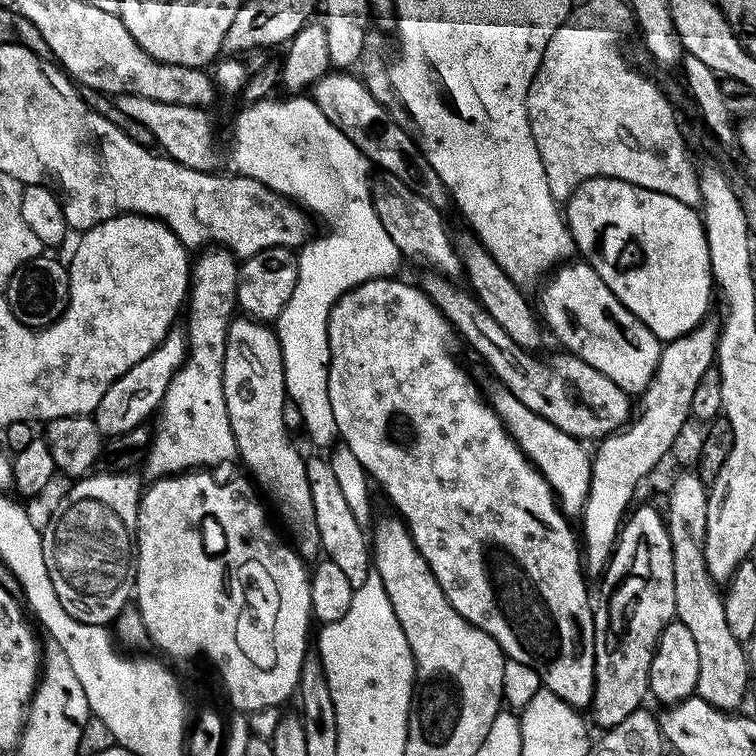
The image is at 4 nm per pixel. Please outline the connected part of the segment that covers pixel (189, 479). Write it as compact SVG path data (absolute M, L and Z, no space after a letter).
M189 470L187 472L180 473L179 476L165 476L163 480L152 480L151 483L143 489L140 497L140 509L138 510L138 518L136 519L136 587L134 589L134 607L139 612L142 622L146 626L148 631L148 640L151 641L156 648L164 644L160 652L165 653L167 648L172 648L166 653L167 657L171 657L173 652L208 652L208 656L212 656L212 660L216 660L216 668L220 668L220 672L214 672L208 678L210 684L215 684L214 688L218 692L225 694L224 700L226 702L227 710L225 715L227 717L233 717L240 714L247 714L256 710L263 710L266 707L280 708L283 705L283 700L288 695L297 691L300 683L300 671L302 670L302 662L304 657L309 655L310 648L308 648L308 620L313 619L312 607L310 606L310 586L308 585L308 577L310 575L309 569L306 567L305 561L302 559L299 552L287 539L284 540L278 533L272 529L272 524L268 521L268 516L264 513L264 508L260 505L261 497L258 495L257 489L254 487L253 481L249 479L247 475L244 476L231 476L230 473L224 472L228 470Z

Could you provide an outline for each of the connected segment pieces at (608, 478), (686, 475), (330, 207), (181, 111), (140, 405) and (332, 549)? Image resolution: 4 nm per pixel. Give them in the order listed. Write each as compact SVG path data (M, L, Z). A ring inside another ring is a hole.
M702 322L693 332L661 347L656 373L642 393L644 401L640 404L640 417L636 416L627 426L599 441L595 445L596 452L594 448L591 453L592 477L582 513L582 568L589 577L603 577L604 569L612 559L616 537L620 535L626 513L633 503L636 487L640 483L643 485L656 464L669 455L679 430L692 416L694 390L698 390L716 358L718 328L715 323L708 323Z
M684 470L672 480L672 488L666 493L668 499L668 512L672 515L668 524L668 533L672 539L672 553L674 554L674 598L676 599L676 620L682 626L686 626L686 630L690 630L694 643L698 646L698 682L696 683L695 695L700 696L706 702L710 702L710 706L723 710L736 710L740 703L744 700L744 695L748 692L748 675L750 669L748 667L748 658L746 655L745 645L738 639L734 638L734 634L730 634L730 626L726 626L726 614L724 613L724 602L721 592L719 593L717 581L713 580L711 574L706 570L706 558L704 557L704 535L706 534L706 506L708 505L708 488L700 481L699 475L692 470Z
M304 96L291 97L288 102L275 100L260 101L247 105L236 122L236 141L232 144L232 164L237 173L256 180L265 188L272 189L281 197L299 202L305 209L313 208L330 227L325 236L309 239L299 249L296 257L298 282L290 302L274 322L274 331L282 350L282 366L286 382L286 396L296 404L301 414L302 432L316 448L331 449L337 443L334 409L330 406L328 389L328 319L330 310L350 289L365 284L368 280L388 278L393 275L396 260L401 259L400 251L386 234L372 200L371 181L368 180L369 165L365 157L357 150L352 140L346 138L328 118L323 109L313 99Z
M117 95L114 101L130 119L145 124L156 136L156 144L164 147L161 149L172 159L198 172L215 169L216 148L212 145L212 124L208 121L207 111L184 105L163 104L135 95Z
M173 330L150 355L142 358L142 362L135 364L126 374L114 381L110 390L106 390L106 394L102 396L102 402L98 402L94 413L101 437L113 438L124 435L127 431L143 425L148 420L147 416L151 417L159 409L160 403L164 401L172 376L176 369L182 366L187 354L188 342L185 333Z
M324 458L309 459L307 465L310 498L314 498L314 518L318 526L323 555L330 562L334 562L334 566L341 568L352 589L363 588L368 584L368 576L374 570L365 529L354 520L349 504L345 501L345 495L341 493L341 487L334 478L329 461Z

